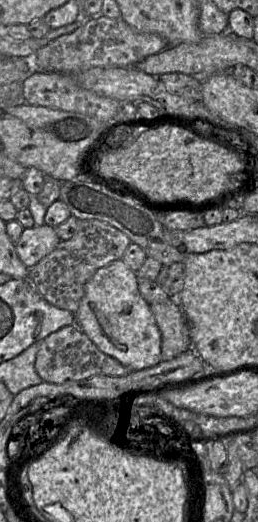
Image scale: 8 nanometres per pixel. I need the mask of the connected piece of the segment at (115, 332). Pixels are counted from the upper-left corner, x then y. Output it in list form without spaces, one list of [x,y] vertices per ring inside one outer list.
[[[122,259],[98,269],[86,283],[75,324],[101,352],[131,371],[151,368],[162,361],[161,333],[155,317],[139,292],[136,272]]]

